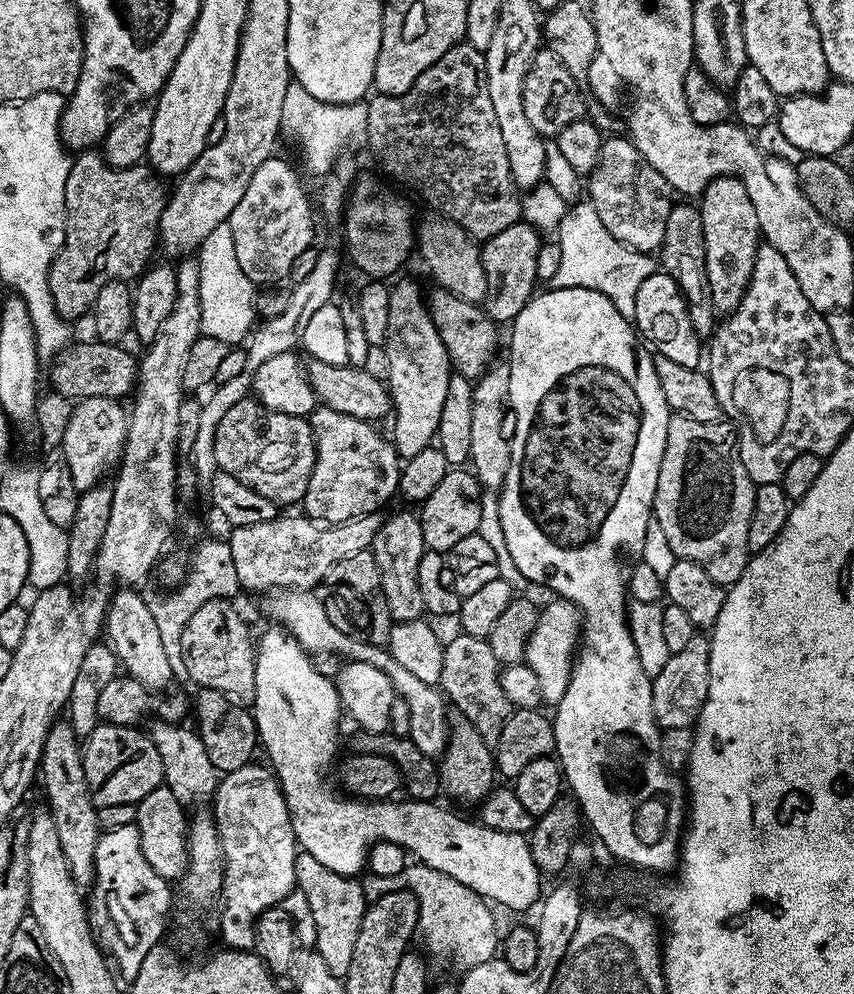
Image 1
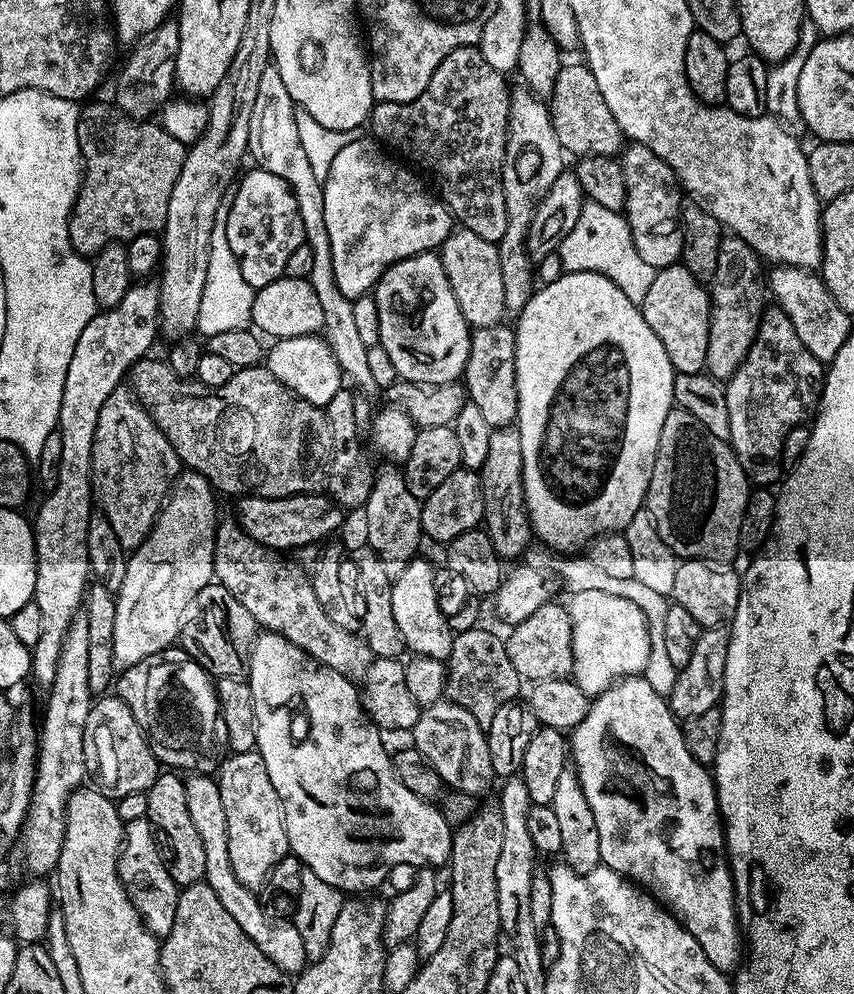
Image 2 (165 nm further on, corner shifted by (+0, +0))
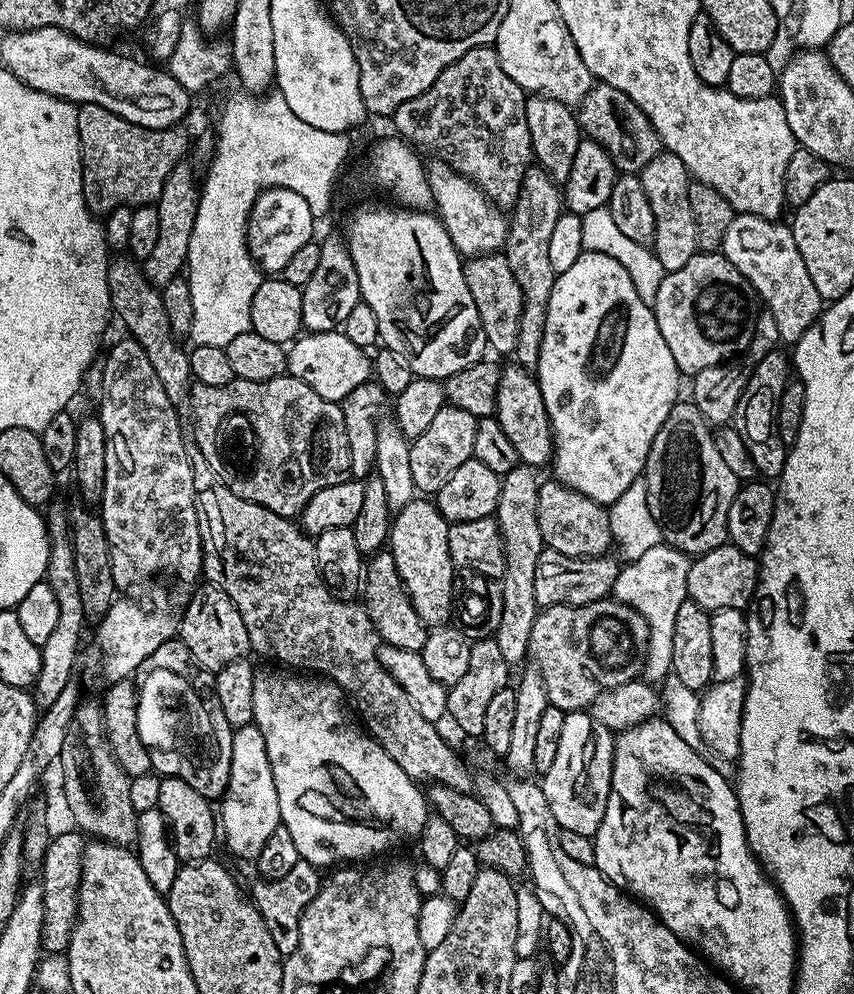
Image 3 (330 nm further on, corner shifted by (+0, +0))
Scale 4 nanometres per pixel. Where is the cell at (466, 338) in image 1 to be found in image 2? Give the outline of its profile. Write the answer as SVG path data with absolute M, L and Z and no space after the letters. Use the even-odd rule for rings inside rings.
M501 322L494 326L471 329L470 354L462 383L467 399L490 422L493 430L516 424L518 414L518 390L516 389L516 329Z

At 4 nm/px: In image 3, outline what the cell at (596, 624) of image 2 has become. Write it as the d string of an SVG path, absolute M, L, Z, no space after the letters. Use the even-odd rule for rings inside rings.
M661 543L647 550L642 558L627 561L621 567L614 582L611 595L626 606L638 610L648 623L648 653L644 659L643 679L648 682L660 682L672 671L674 658L674 622L678 618L678 608L688 599L688 565L690 556L679 552L671 544Z

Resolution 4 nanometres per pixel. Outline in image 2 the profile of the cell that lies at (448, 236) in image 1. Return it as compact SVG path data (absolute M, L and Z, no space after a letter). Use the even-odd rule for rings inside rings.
M460 226L440 245L438 258L450 282L452 299L458 302L460 316L466 318L469 329L494 326L505 319L506 293L502 287L502 262L497 245L478 238L474 230Z

